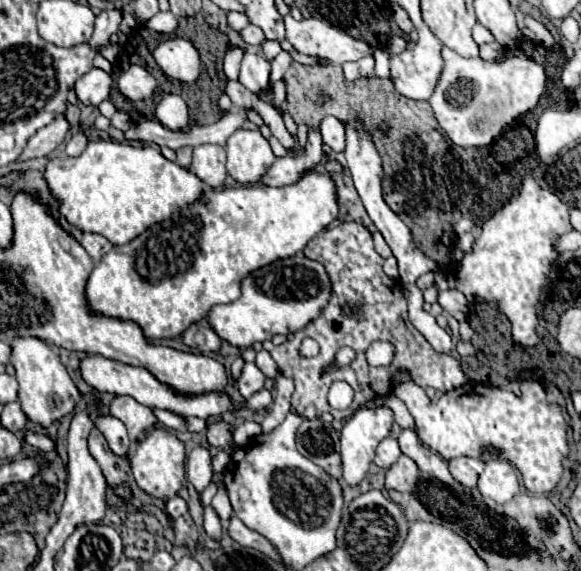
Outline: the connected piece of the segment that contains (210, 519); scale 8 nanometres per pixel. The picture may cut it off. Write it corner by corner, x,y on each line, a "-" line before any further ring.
204,507
204,531
206,531
206,535
208,535
210,539
220,541
222,525
220,525
218,515
212,511
212,507

